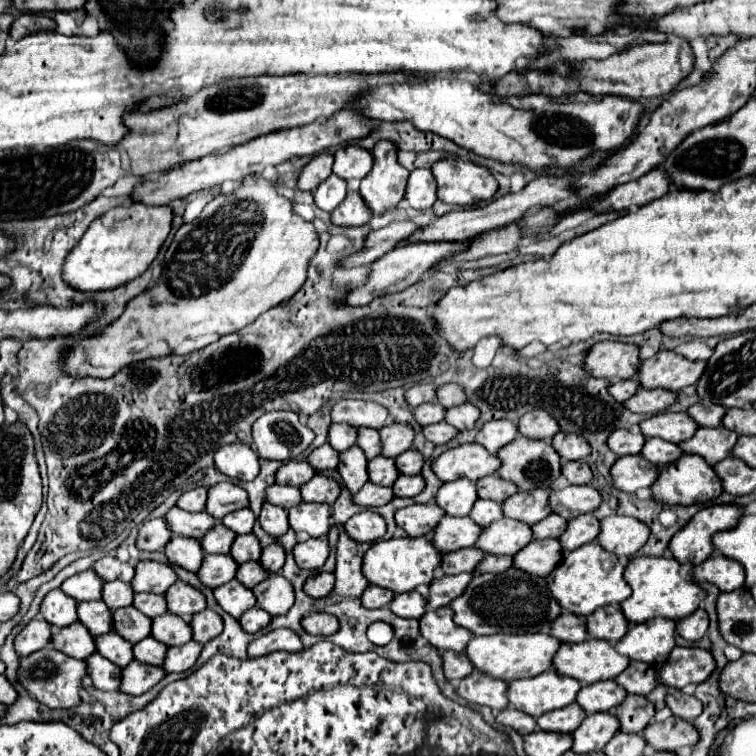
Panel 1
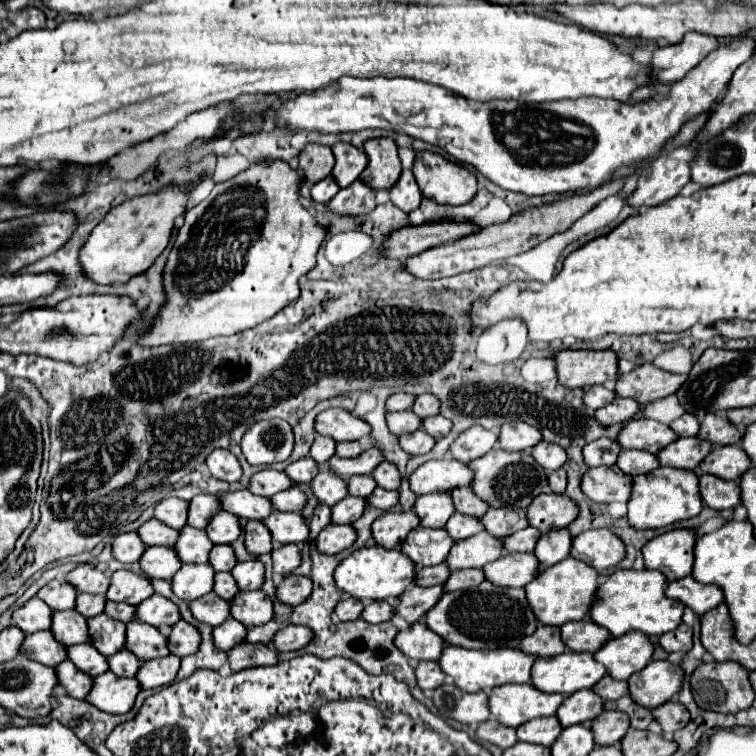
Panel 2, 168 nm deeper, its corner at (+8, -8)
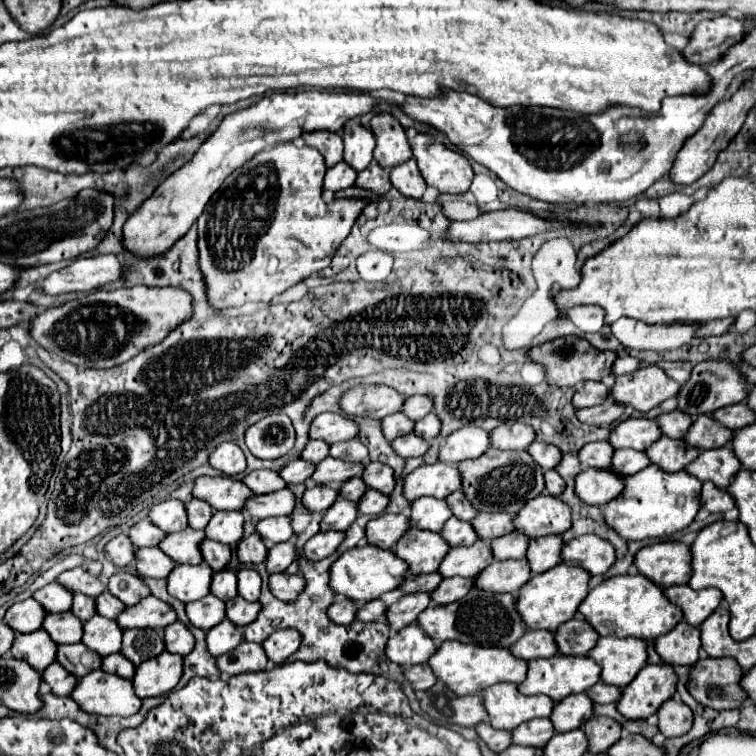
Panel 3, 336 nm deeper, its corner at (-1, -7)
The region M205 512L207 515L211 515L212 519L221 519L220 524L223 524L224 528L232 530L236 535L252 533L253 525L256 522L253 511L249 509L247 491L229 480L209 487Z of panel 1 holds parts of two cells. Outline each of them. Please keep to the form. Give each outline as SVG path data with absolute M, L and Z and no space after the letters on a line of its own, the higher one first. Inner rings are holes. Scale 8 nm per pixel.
M227 480L215 484L208 489L205 512L212 519L222 519L226 514L249 507L247 491L233 482Z
M247 507L242 510L230 512L230 514L226 514L226 516L223 516L221 519L220 524L223 524L224 528L232 530L236 535L244 535L252 533L255 522L256 518L253 511Z

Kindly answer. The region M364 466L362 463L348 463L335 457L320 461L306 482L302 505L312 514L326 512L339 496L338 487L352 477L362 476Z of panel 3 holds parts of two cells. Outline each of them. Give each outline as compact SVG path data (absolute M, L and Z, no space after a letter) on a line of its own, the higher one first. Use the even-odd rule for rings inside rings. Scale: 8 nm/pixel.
M327 457L315 465L314 473L307 480L309 486L334 485L335 487L348 481L352 477L362 476L365 464L348 463L335 457Z
M334 485L309 486L302 495L302 505L312 514L326 512L338 498L338 487Z

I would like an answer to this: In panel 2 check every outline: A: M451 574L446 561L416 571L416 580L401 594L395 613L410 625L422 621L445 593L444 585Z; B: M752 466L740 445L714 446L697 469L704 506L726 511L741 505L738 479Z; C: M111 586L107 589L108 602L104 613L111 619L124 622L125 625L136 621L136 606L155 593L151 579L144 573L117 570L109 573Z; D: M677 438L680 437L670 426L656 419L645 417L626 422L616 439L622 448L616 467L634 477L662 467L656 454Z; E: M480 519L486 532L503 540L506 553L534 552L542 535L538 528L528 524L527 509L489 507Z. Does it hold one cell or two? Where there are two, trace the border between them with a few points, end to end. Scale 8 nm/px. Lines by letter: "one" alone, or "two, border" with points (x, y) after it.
A: two, border (414, 583), (416, 582), (423, 586), (437, 583), (443, 585)
B: two, border (699, 473), (704, 472), (737, 481)
C: two, border (108, 601), (123, 601), (135, 606)
D: two, border (622, 450), (635, 448), (650, 451), (655, 455)
E: two, border (530, 525), (516, 530), (502, 539)

